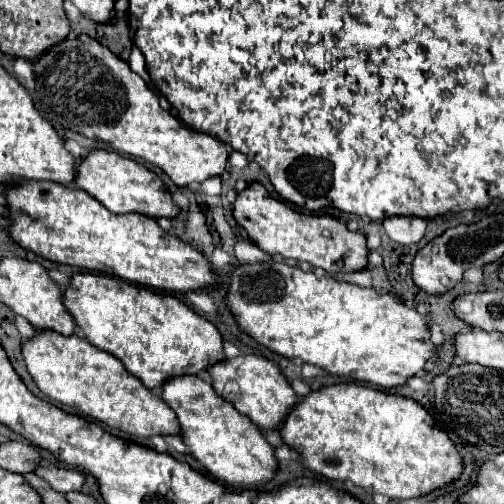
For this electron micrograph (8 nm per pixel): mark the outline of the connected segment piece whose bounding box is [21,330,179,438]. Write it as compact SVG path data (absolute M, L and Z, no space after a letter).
M37 330L35 336L21 346L21 354L37 388L53 402L71 406L89 418L139 438L153 434L179 434L175 412L155 392L149 392L141 380L127 372L113 354L91 346L83 336L63 336L55 330Z

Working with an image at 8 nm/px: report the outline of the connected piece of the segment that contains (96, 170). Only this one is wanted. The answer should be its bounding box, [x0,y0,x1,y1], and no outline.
[73,150,179,218]

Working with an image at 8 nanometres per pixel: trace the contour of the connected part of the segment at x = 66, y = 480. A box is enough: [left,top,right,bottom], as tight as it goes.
[37,464,85,494]

